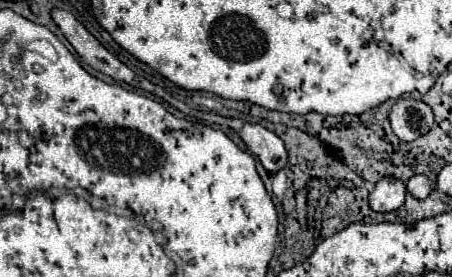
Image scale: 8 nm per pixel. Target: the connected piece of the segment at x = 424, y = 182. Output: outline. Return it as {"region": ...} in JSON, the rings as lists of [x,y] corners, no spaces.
{"region":[[[415,174],[407,180],[407,192],[419,200],[423,200],[425,196],[429,196],[429,192],[433,190],[431,180],[425,174]]]}

